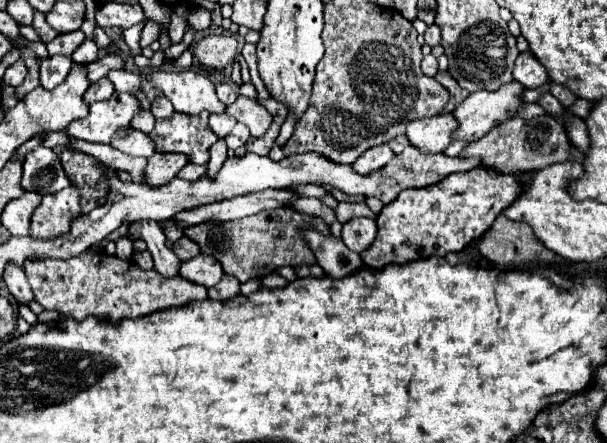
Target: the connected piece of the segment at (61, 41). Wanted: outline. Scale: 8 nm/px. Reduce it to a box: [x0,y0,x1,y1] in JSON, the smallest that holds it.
[48,30,86,56]

